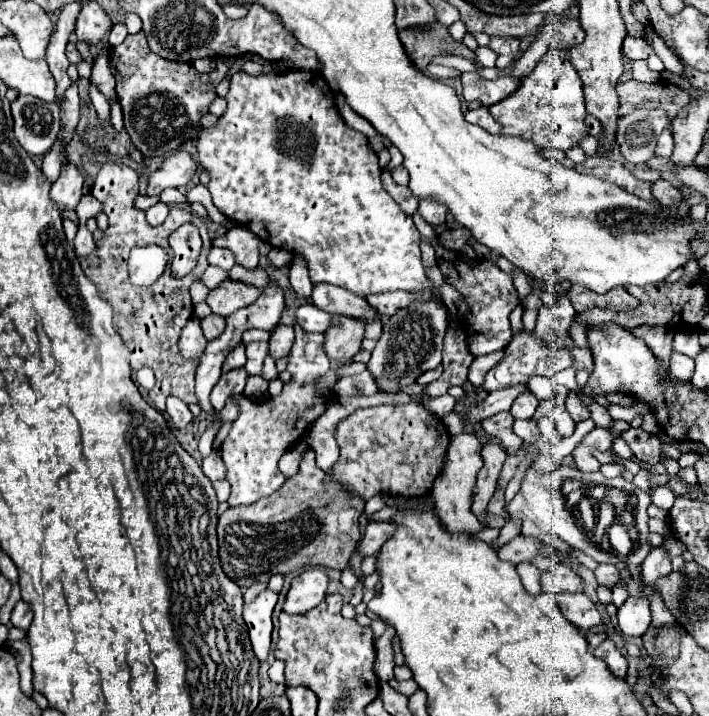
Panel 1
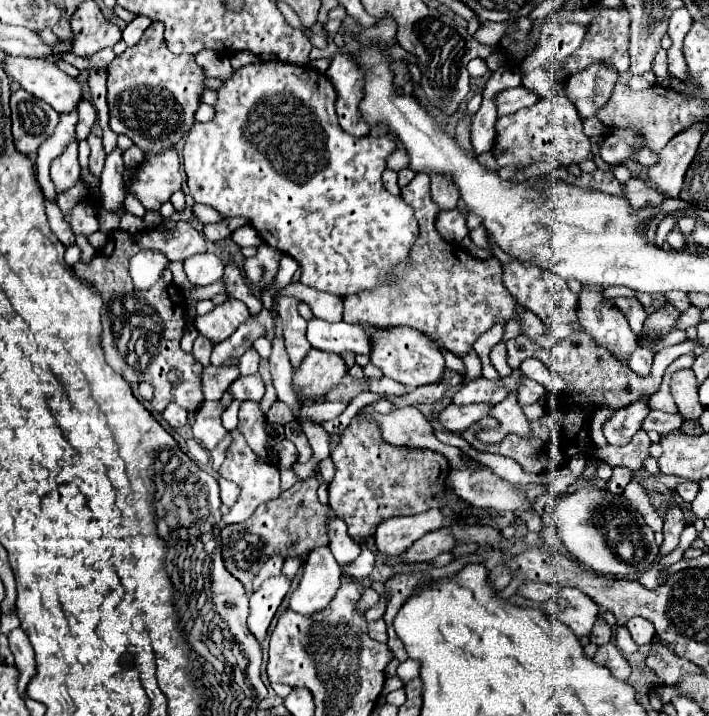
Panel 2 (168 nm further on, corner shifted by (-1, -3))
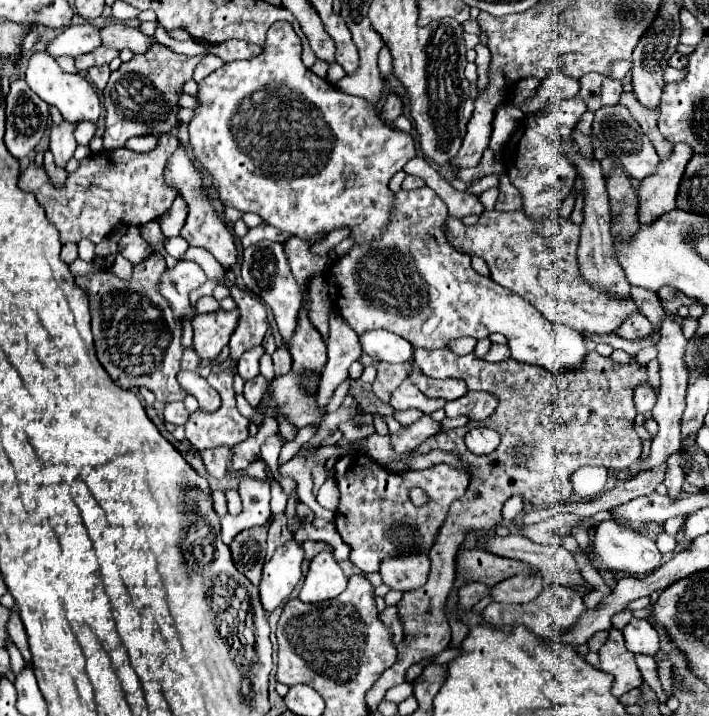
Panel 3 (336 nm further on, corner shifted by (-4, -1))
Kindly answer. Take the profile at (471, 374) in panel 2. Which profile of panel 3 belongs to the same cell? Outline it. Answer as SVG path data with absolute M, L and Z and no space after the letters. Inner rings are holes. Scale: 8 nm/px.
M458 337L458 339L452 339L452 341L448 343L448 347L450 347L456 355L472 353L472 351L474 351L474 345L476 345L476 339L470 339L470 337Z

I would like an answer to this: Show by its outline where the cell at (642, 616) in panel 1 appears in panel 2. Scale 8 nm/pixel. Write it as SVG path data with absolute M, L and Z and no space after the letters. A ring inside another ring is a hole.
M631 617L627 621L627 629L637 645L645 645L655 637L655 629L653 629L651 621L647 621L643 617Z

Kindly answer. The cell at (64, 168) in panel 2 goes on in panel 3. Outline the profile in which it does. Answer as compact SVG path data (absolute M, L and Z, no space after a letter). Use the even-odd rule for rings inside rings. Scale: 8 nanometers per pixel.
M68 121L52 123L50 131L48 131L48 137L50 137L50 151L54 153L56 165L64 167L66 161L74 155L74 149L76 149L74 125L68 123Z

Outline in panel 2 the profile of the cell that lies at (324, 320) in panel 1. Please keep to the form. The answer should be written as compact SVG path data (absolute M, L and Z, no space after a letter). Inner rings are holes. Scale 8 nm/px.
M311 317L307 323L307 339L315 349L323 349L329 353L365 353L369 355L369 339L363 335L359 325L351 325L345 321L329 323L319 317Z

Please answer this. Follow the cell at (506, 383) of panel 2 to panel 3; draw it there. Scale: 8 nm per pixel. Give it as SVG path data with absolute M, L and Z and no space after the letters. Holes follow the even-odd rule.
M470 391L470 393L466 393L462 399L456 399L454 403L446 403L444 413L446 413L446 417L450 417L450 419L452 419L452 417L466 415L468 421L480 423L480 421L488 419L488 417L494 413L494 407L496 407L494 395Z

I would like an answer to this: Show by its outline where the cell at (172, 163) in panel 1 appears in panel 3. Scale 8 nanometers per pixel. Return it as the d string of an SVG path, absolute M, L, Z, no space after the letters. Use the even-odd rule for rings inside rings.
M160 135L160 143L150 153L134 153L130 149L114 149L102 151L96 157L90 155L80 161L78 169L68 175L62 187L56 187L46 169L38 165L28 165L18 179L18 187L22 191L34 193L38 203L44 207L50 223L60 231L62 245L78 243L80 239L90 239L94 245L108 237L120 225L144 225L148 221L164 215L172 201L174 191L166 187L162 181L162 171L166 159L178 147L178 139L174 135Z

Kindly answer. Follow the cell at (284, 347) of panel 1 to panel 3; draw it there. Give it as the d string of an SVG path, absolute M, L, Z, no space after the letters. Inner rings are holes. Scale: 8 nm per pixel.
M284 345L276 349L276 353L272 355L272 359L274 359L274 371L276 371L276 377L280 377L280 375L284 375L284 373L290 371L292 359L290 359L290 353L286 351Z

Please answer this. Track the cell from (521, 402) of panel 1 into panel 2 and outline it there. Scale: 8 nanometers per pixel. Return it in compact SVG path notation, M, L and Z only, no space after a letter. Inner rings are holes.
M523 379L523 381L525 381L525 383L517 389L517 403L519 403L521 407L535 403L539 397L543 397L543 395L547 393L545 385L541 385L541 383L533 381L533 379Z

